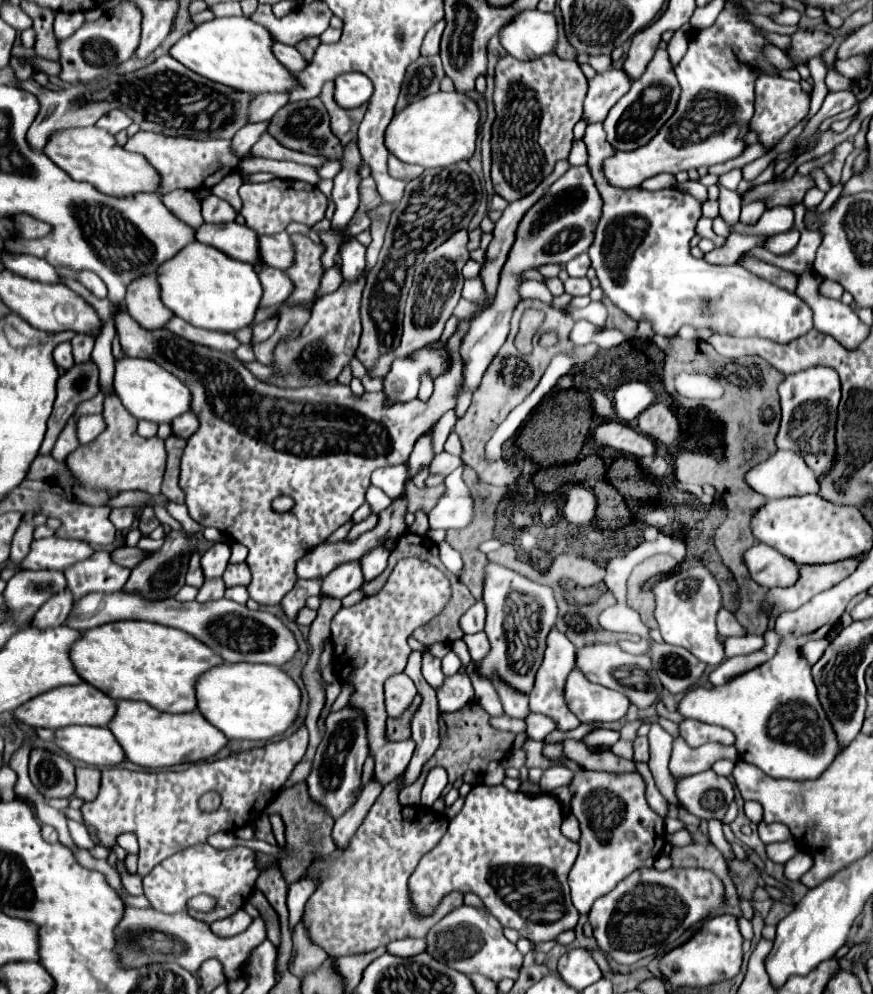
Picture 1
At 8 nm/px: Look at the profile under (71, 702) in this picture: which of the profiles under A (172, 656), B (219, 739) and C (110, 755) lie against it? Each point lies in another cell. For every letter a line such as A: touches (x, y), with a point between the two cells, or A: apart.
A: touches (100, 690)
B: touches (113, 715)
C: touches (81, 724)

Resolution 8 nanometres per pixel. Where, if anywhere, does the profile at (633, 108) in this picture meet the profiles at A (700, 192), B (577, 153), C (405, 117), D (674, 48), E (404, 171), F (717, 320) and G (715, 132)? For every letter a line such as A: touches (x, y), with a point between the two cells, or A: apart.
A: apart
B: apart
C: apart
D: touches (669, 57)
E: apart
F: touches (605, 136)
G: touches (666, 120)

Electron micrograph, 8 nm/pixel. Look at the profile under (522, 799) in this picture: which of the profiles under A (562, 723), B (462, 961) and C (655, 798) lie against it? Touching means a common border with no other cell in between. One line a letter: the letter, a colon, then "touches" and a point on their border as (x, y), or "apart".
A: apart
B: touches (495, 918)
C: apart

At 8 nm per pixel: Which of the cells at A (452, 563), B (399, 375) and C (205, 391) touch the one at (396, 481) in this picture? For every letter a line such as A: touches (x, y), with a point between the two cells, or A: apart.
A: apart
B: apart
C: touches (383, 467)

